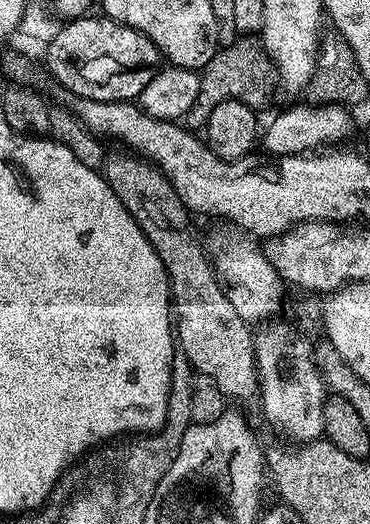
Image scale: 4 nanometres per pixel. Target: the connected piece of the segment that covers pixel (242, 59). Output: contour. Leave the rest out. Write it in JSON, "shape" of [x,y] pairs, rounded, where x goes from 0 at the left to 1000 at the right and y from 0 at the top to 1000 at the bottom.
{"shape":[[[632,78],[603,88],[562,116],[562,124],[543,130],[535,153],[541,177],[530,177],[530,193],[519,193],[519,208],[508,208],[497,235],[514,246],[546,246],[557,240],[557,227],[595,200],[595,193],[635,189],[659,200],[705,208],[730,197],[730,187],[746,174],[746,137],[741,118],[719,107],[719,94],[697,78]]]}

